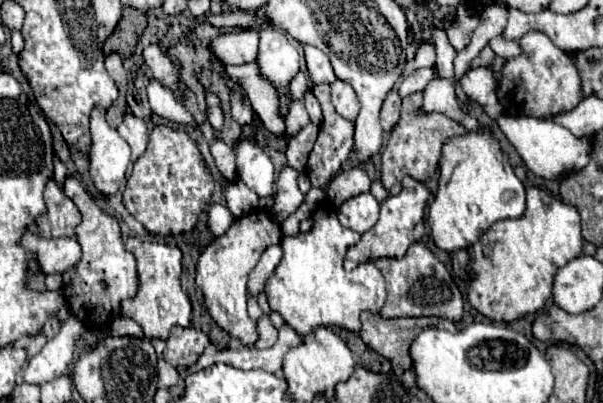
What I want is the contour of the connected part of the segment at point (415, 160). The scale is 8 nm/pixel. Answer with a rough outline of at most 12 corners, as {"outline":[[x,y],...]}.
{"outline":[[419,94],[403,100],[385,152],[381,182],[425,182],[437,172],[441,144],[465,134],[443,114],[419,114]]}

